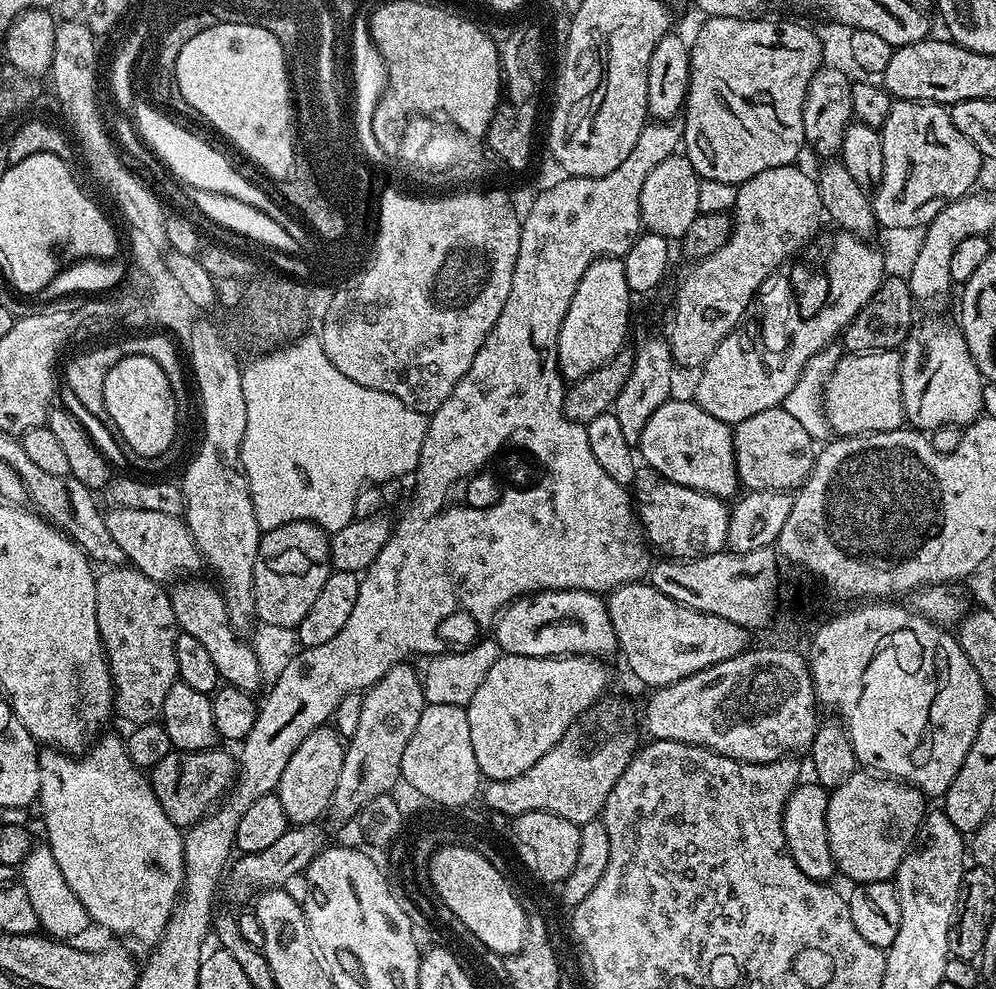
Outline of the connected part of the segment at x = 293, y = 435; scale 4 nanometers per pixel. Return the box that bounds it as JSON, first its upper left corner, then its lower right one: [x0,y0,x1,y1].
[240,334,429,534]

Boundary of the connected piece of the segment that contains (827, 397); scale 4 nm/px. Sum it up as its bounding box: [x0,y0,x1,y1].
[824,351,905,437]

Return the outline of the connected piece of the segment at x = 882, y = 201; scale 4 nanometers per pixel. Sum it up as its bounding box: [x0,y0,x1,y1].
[870,99,980,229]

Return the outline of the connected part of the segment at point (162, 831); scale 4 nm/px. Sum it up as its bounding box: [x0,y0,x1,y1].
[38,735,184,950]

